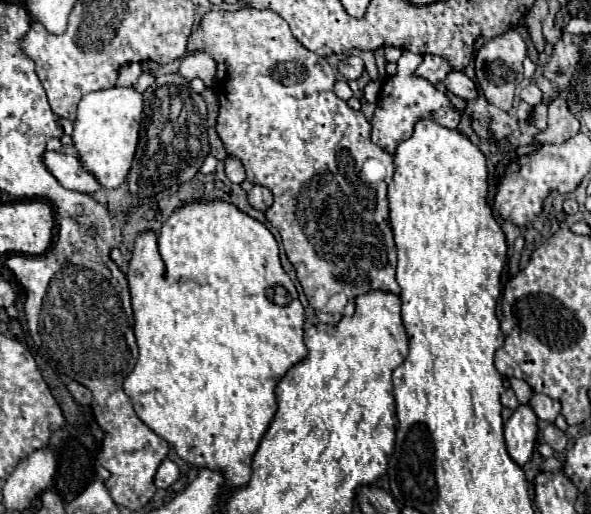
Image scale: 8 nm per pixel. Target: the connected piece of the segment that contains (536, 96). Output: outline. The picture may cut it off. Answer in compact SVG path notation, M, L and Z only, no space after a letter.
M529 83L529 85L525 85L521 89L521 99L527 101L531 107L535 107L535 105L539 105L543 101L543 93L535 83Z

